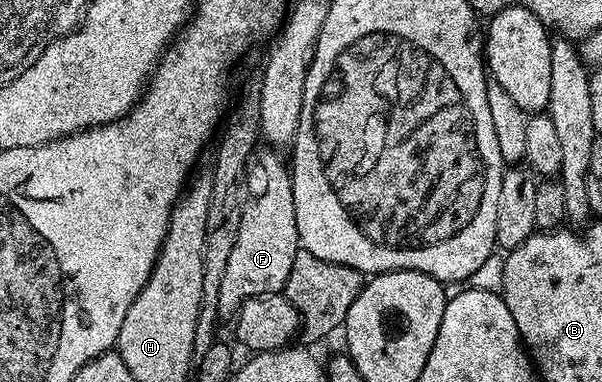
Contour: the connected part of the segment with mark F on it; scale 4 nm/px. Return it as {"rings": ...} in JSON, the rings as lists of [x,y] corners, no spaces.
{"rings":[[[258,147],[247,163],[247,203],[243,209],[243,217],[239,224],[238,238],[232,248],[227,262],[227,271],[219,288],[218,311],[222,318],[232,318],[241,304],[255,295],[282,292],[287,283],[287,275],[291,275],[291,263],[295,263],[295,255],[299,248],[297,228],[295,227],[295,195],[293,194],[293,175],[290,166],[280,157],[273,147]]]}

